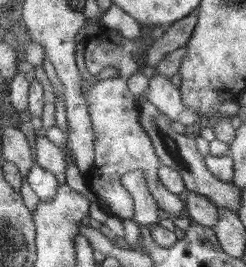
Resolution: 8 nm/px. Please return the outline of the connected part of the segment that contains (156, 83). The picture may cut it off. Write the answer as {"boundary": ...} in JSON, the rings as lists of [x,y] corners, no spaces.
{"boundary":[[[155,71],[155,75],[149,80],[148,91],[145,95],[152,105],[155,105],[169,119],[183,123],[194,129],[198,121],[207,118],[199,111],[190,109],[182,103],[181,89],[170,82],[170,78],[162,76]]]}

